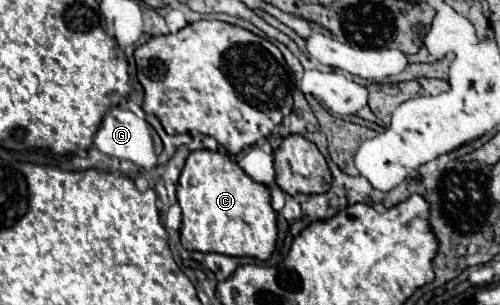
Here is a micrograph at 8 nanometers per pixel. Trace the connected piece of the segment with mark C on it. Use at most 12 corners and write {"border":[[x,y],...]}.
{"border":[[225,153],[177,183],[187,251],[271,257],[269,189]]}

